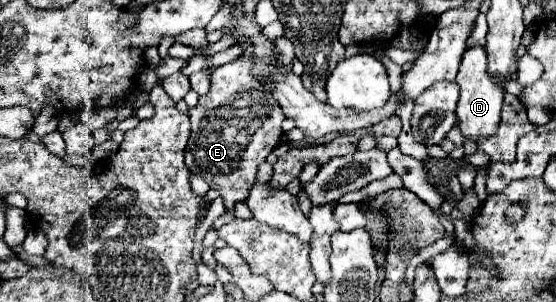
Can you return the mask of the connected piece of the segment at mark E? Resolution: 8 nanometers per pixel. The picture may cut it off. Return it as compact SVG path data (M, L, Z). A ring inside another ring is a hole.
M241 56L215 68L211 90L187 112L191 118L191 136L185 148L185 166L219 192L227 210L233 210L235 202L247 200L259 164L281 142L281 124L287 118L271 96L273 78L257 78L251 74L253 68L255 56Z

